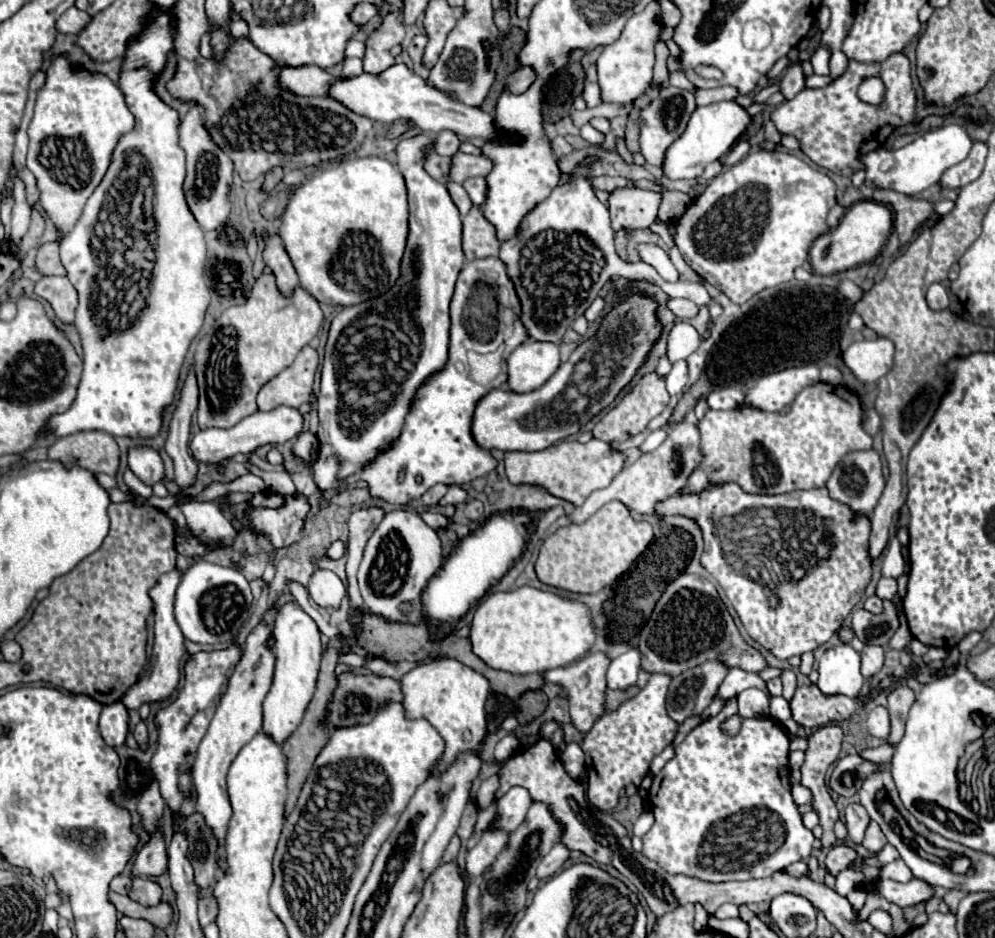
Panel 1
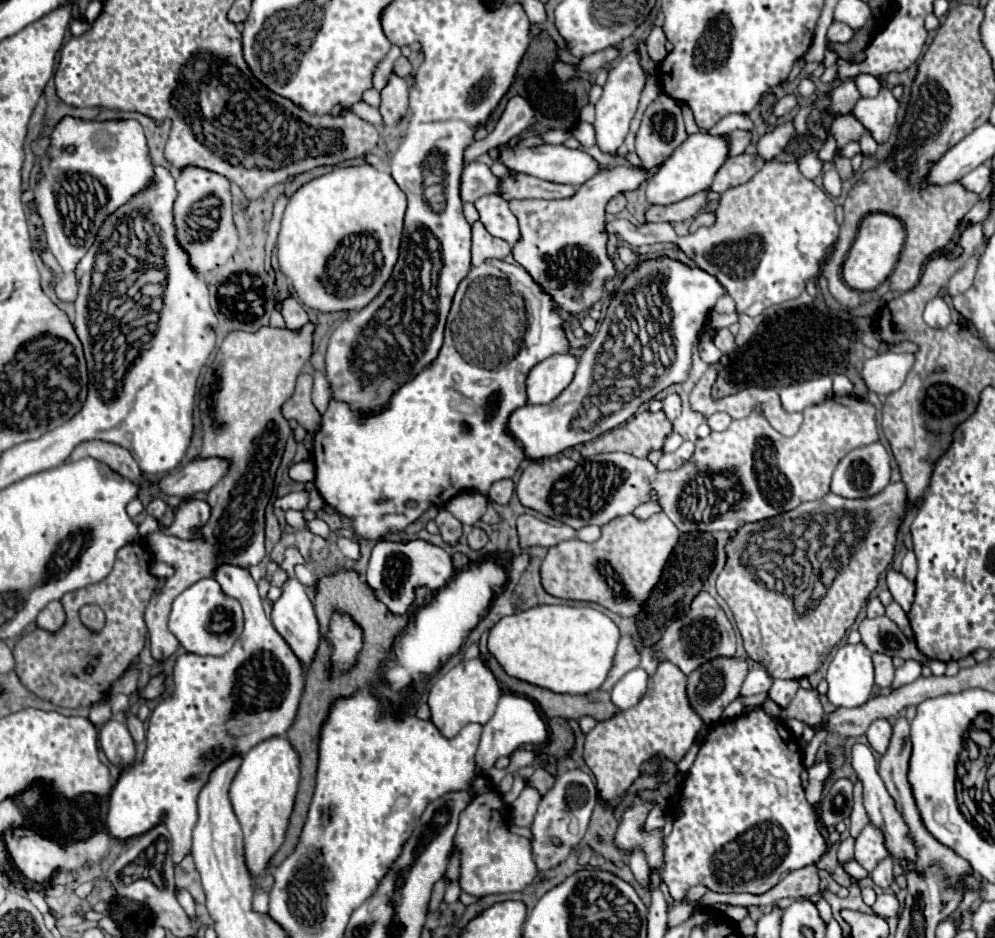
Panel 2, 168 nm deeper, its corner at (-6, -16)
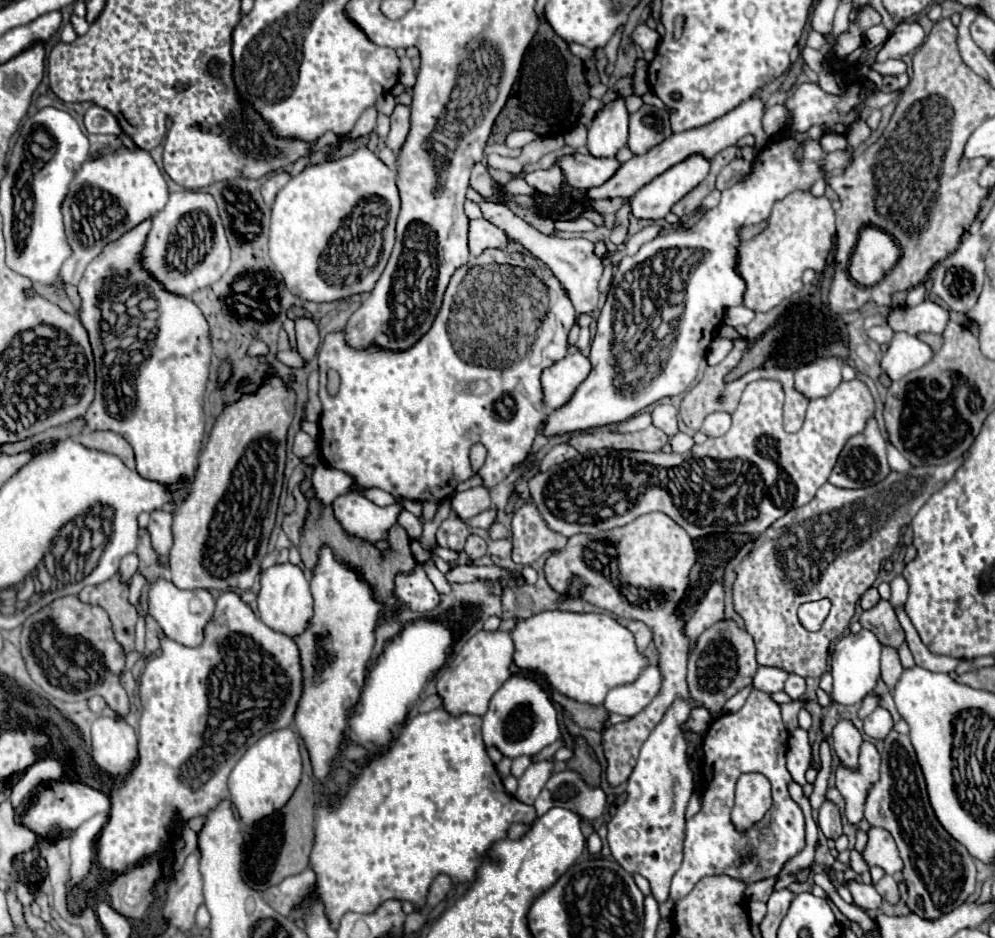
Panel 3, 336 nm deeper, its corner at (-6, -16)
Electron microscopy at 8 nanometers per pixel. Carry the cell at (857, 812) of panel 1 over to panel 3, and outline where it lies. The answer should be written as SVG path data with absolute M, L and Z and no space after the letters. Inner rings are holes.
M871 826L867 830L867 836L869 836L867 846L861 852L861 856L867 862L867 866L869 868L879 866L887 874L899 872L903 868L903 862L899 858L899 852L897 852L897 846L893 842L893 836L889 832L885 832L883 828L875 828L875 826Z

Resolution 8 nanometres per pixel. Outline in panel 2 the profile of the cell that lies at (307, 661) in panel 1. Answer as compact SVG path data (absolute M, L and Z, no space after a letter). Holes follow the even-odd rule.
M287 578L281 586L281 596L273 602L273 610L271 610L271 622L275 626L275 630L285 638L285 642L293 648L295 656L305 664L305 668L311 664L319 640L321 640L321 632L319 632L319 622L313 610L313 604L307 596L305 586L297 580L297 578Z

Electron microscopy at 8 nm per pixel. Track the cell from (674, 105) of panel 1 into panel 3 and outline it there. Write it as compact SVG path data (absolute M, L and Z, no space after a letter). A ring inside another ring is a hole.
M643 104L635 114L631 114L629 148L633 154L649 152L649 148L661 144L671 134L669 114L665 110Z

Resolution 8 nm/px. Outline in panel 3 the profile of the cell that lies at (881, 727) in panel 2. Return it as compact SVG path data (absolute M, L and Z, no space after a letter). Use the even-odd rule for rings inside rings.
M877 708L873 714L869 714L865 718L865 734L869 738L875 738L875 740L883 740L893 728L893 720L891 720L891 714L885 710L885 708Z

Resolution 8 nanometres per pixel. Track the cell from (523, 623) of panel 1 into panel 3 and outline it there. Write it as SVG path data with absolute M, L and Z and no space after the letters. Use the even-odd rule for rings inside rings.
M543 610L539 614L533 614L527 620L519 620L515 624L515 628L511 630L511 638L515 642L513 662L517 668L543 678L545 684L549 684L557 692L561 692L567 698L577 700L577 702L603 704L603 700L611 688L637 680L641 670L647 666L645 656L639 654L635 648L633 634L607 614L595 614L595 612L579 614L579 612L567 612L567 610Z

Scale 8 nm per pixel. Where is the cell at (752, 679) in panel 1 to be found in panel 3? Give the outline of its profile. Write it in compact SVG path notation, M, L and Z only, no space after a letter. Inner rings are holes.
M759 666L757 674L753 678L753 688L761 690L761 692L779 692L783 690L783 682L787 680L787 672L779 670L779 668L767 668L767 666Z

